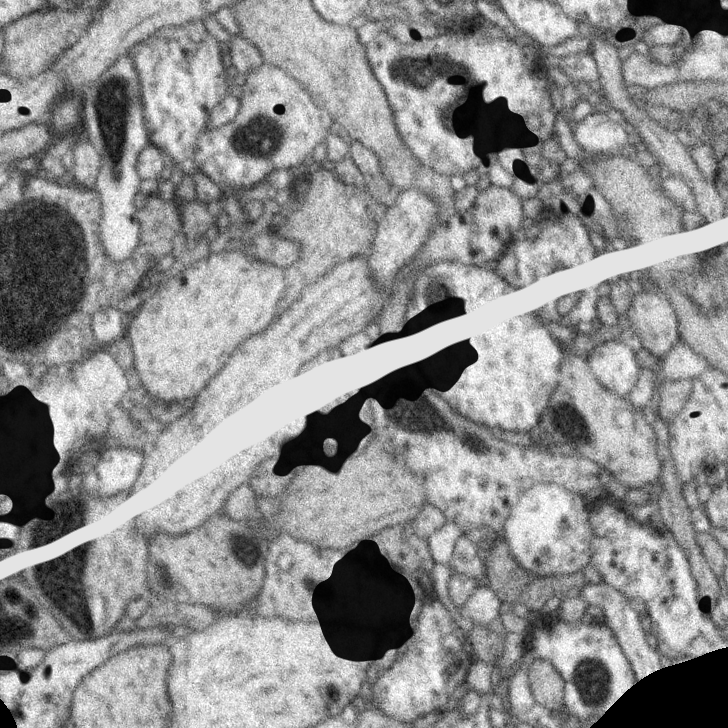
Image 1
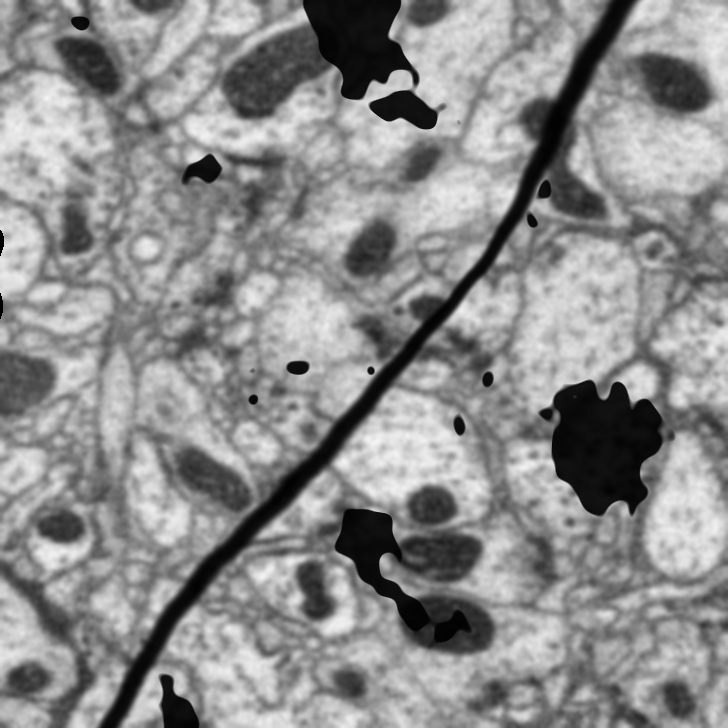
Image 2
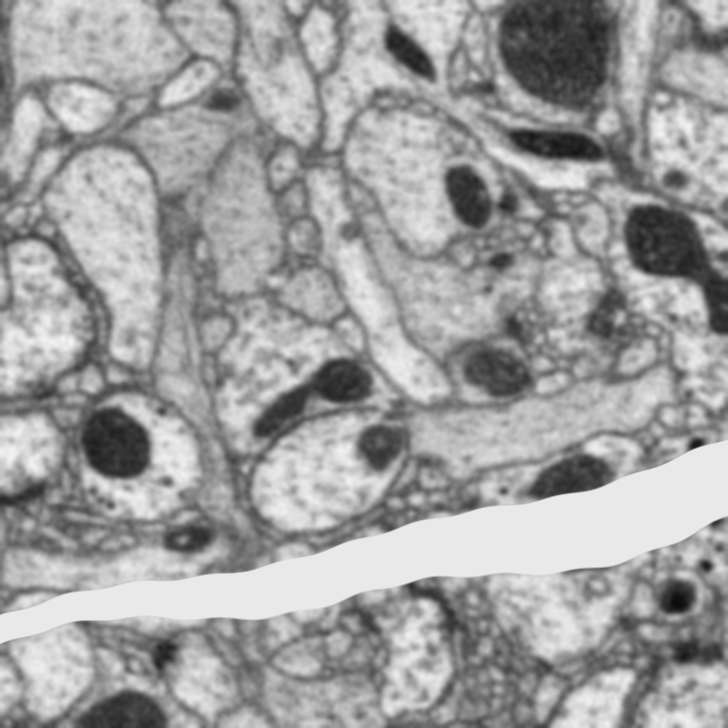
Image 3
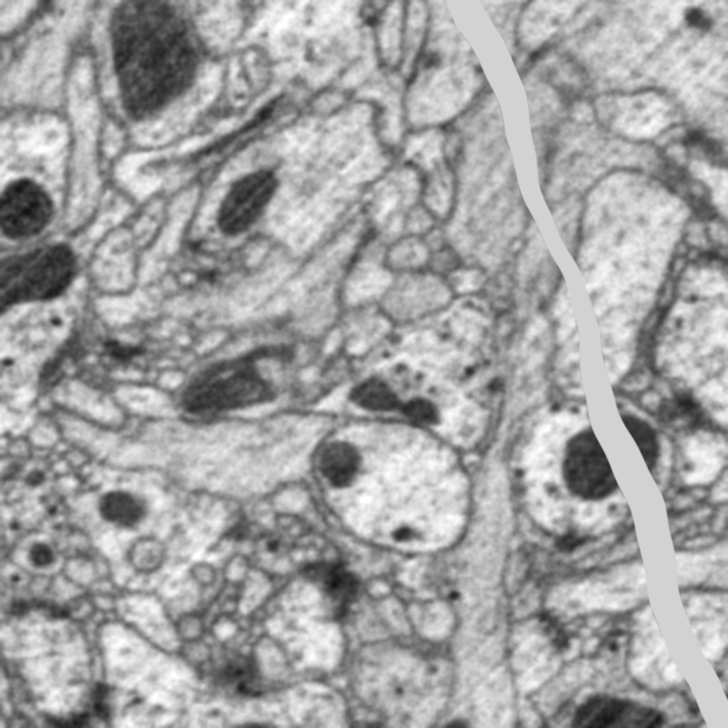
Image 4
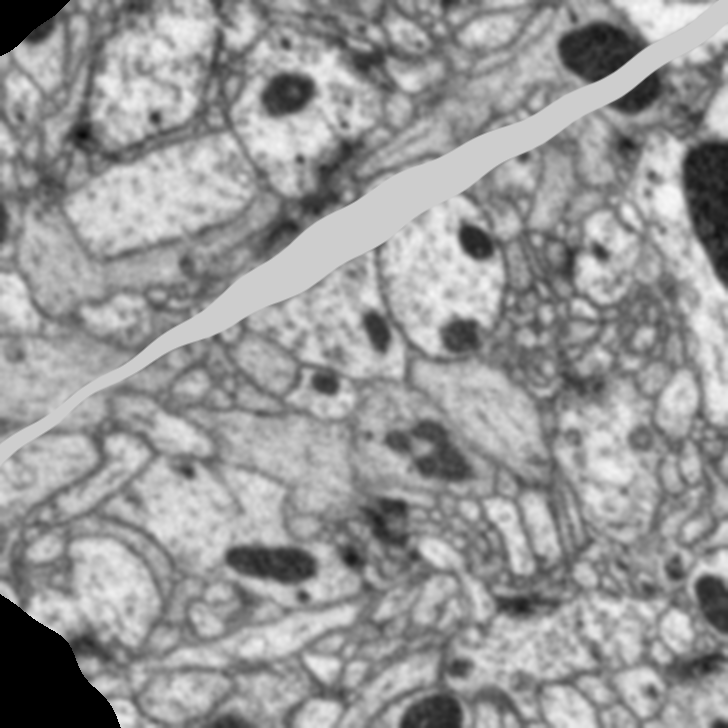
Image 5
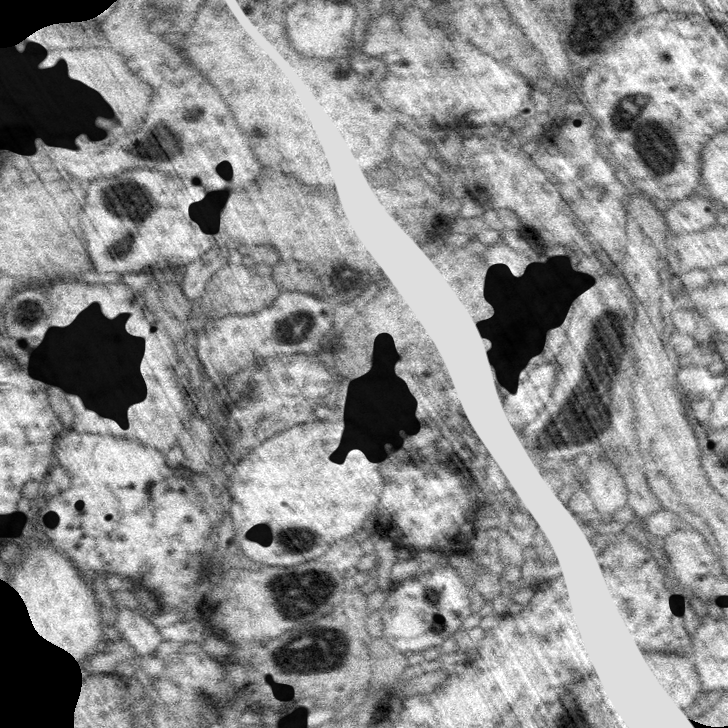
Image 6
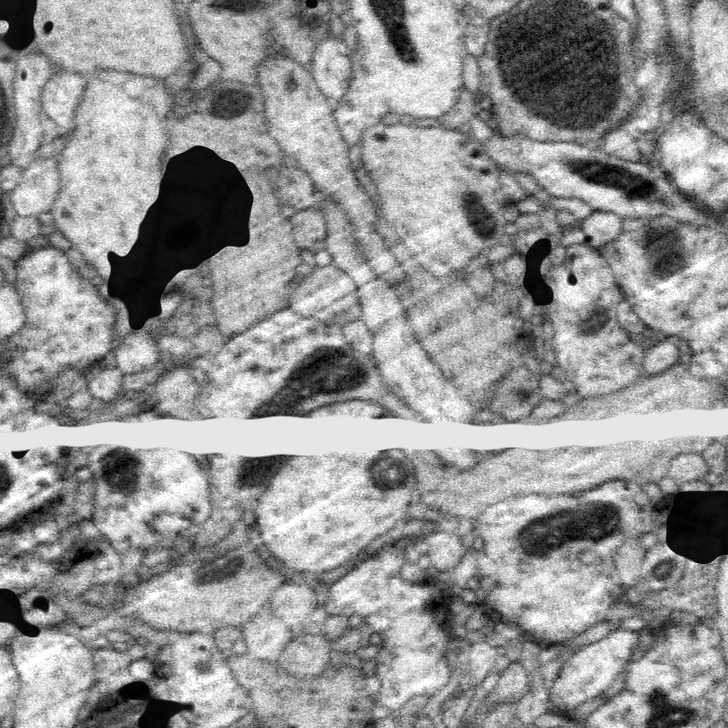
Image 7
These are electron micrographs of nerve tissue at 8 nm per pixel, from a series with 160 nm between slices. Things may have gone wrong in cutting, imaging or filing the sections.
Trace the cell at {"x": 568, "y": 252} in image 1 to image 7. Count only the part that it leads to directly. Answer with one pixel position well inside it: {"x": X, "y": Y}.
{"x": 412, "y": 617}

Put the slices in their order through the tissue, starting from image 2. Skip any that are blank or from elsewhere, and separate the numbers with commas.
2, 6, 5, 4, 3, 7, 1

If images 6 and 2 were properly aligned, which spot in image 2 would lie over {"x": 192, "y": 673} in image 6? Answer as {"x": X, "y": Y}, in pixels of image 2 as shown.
{"x": 563, "y": 632}

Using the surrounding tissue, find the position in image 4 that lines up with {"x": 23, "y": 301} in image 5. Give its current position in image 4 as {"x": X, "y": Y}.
{"x": 622, "y": 120}

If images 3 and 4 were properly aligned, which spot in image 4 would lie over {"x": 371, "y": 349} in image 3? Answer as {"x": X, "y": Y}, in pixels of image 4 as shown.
{"x": 345, "y": 363}

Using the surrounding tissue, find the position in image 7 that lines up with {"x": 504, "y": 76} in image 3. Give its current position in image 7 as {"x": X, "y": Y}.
{"x": 510, "y": 88}

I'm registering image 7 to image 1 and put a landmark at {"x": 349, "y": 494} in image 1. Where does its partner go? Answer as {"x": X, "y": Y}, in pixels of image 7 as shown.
{"x": 264, "y": 289}

